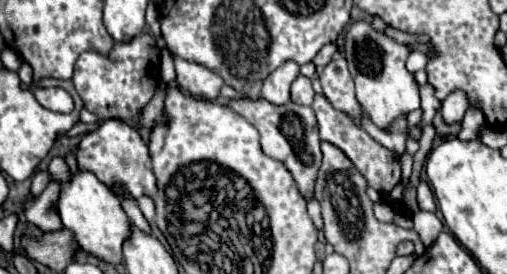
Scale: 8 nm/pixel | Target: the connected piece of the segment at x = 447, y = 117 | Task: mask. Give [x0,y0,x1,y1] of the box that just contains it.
[442,92,468,124]

